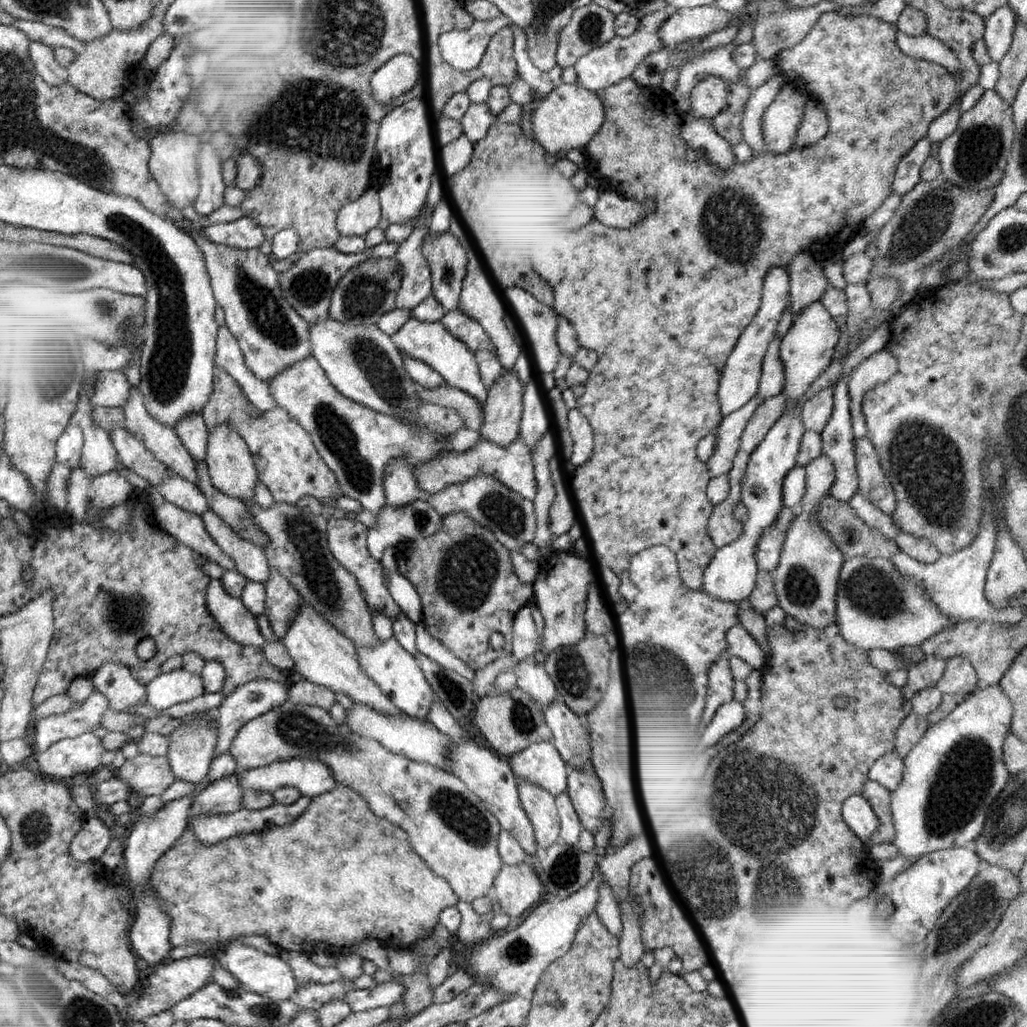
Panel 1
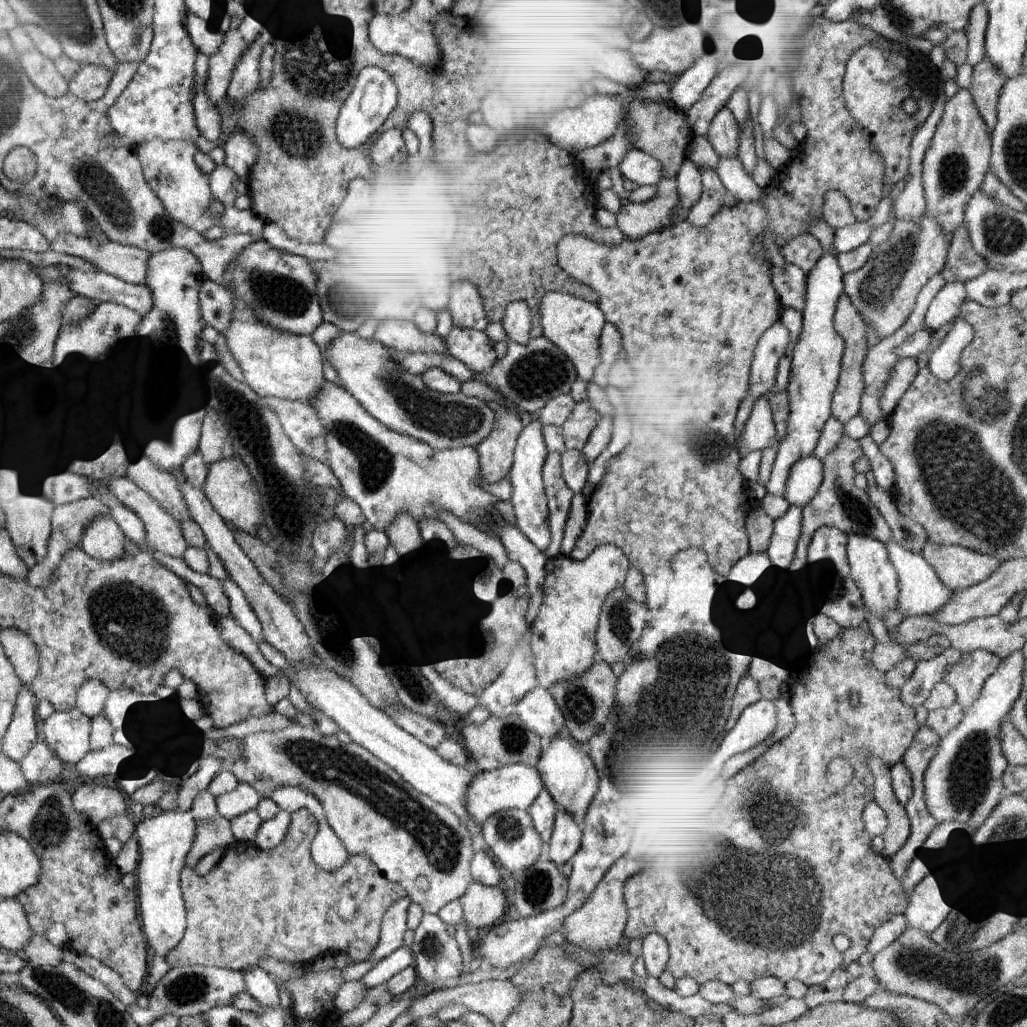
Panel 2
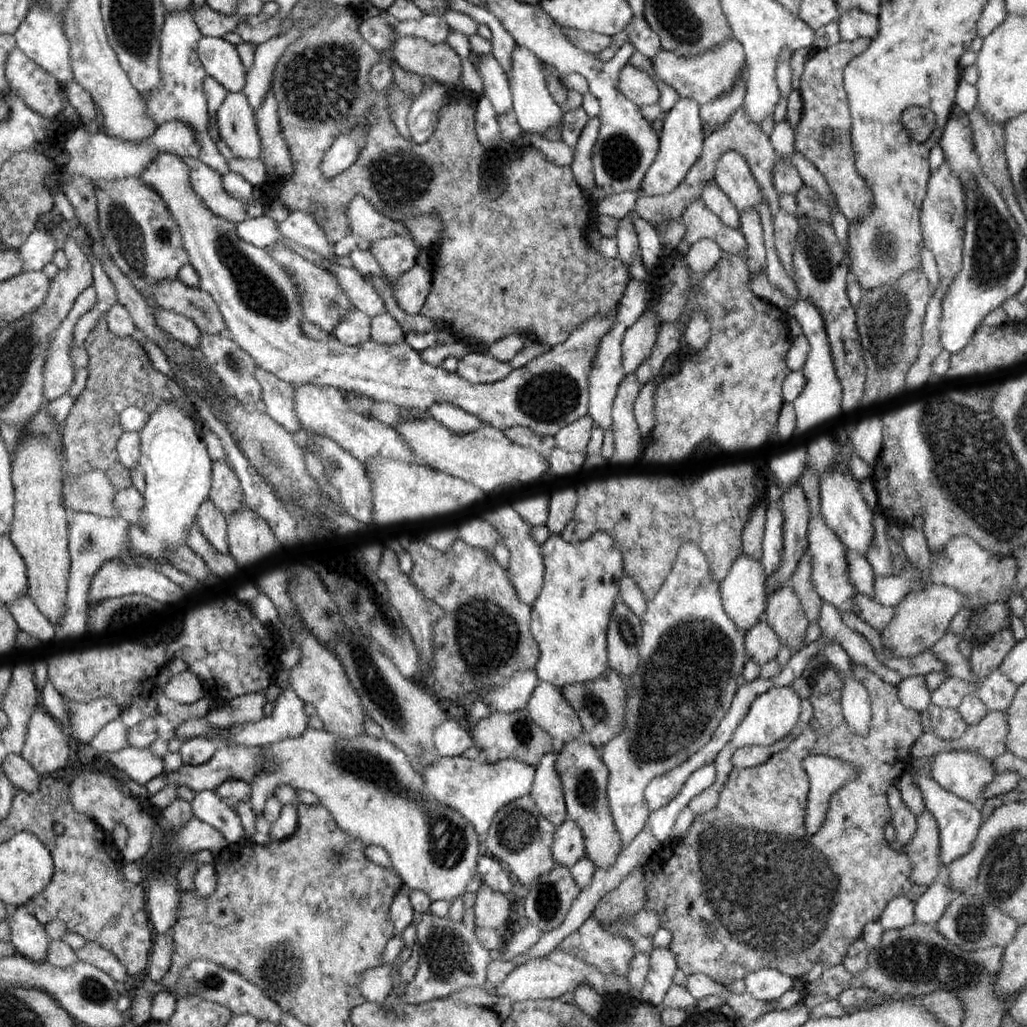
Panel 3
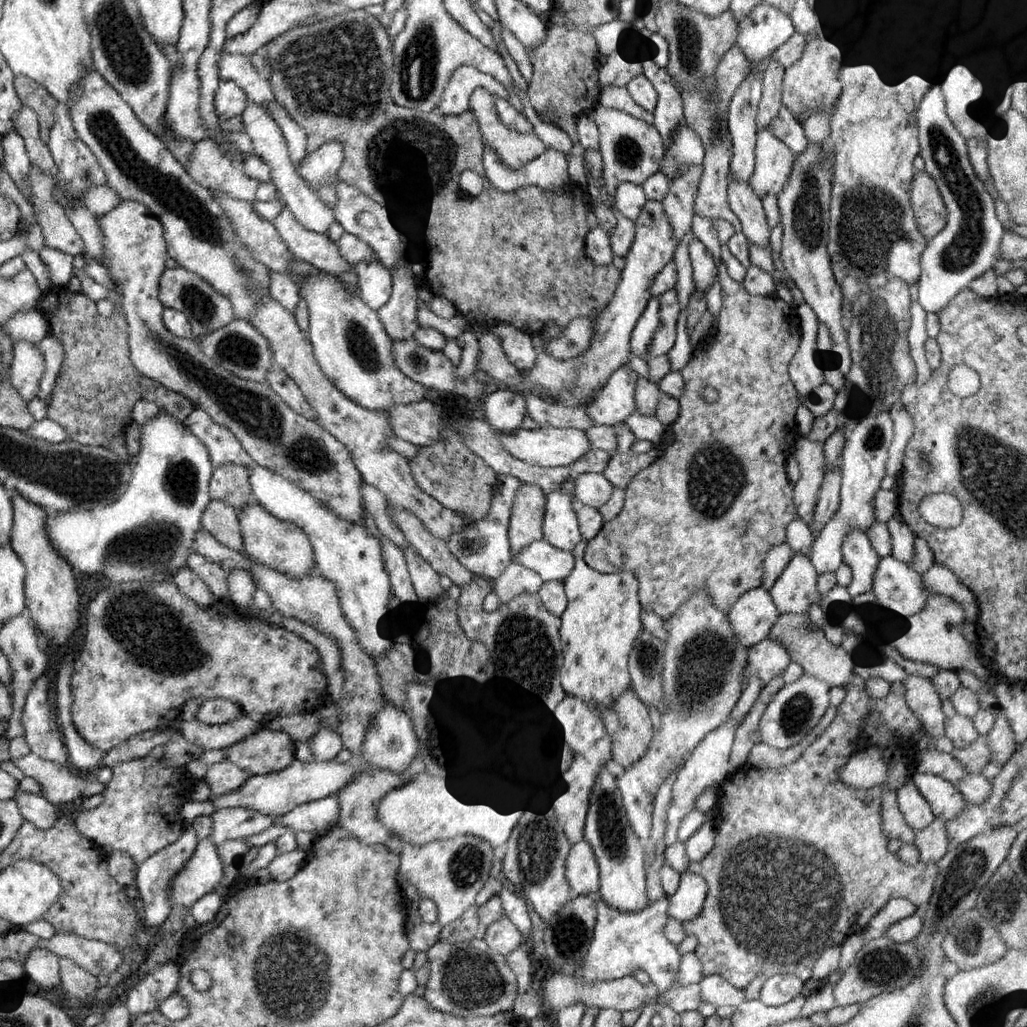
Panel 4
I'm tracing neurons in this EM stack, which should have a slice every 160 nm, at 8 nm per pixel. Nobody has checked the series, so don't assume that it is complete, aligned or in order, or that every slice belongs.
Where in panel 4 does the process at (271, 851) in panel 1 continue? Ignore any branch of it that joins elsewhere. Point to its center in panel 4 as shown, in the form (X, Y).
(319, 964)

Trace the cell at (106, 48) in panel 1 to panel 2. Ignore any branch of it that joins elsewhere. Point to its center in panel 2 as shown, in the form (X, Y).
(90, 83)

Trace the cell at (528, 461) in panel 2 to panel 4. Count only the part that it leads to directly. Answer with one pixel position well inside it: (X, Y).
(560, 529)

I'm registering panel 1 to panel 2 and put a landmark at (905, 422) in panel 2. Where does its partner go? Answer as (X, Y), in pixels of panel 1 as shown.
(887, 423)

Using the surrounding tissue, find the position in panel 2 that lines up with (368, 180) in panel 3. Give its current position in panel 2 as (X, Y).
(367, 175)

